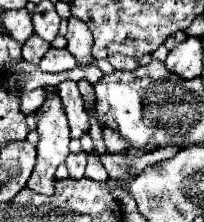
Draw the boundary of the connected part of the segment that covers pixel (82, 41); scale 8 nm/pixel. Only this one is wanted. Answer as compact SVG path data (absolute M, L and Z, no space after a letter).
M74 16L68 18L68 34L66 34L66 40L68 40L68 46L66 48L76 56L78 64L82 64L82 66L92 64L92 54L90 54L92 34L86 28L86 24L82 24L82 20L78 20Z

